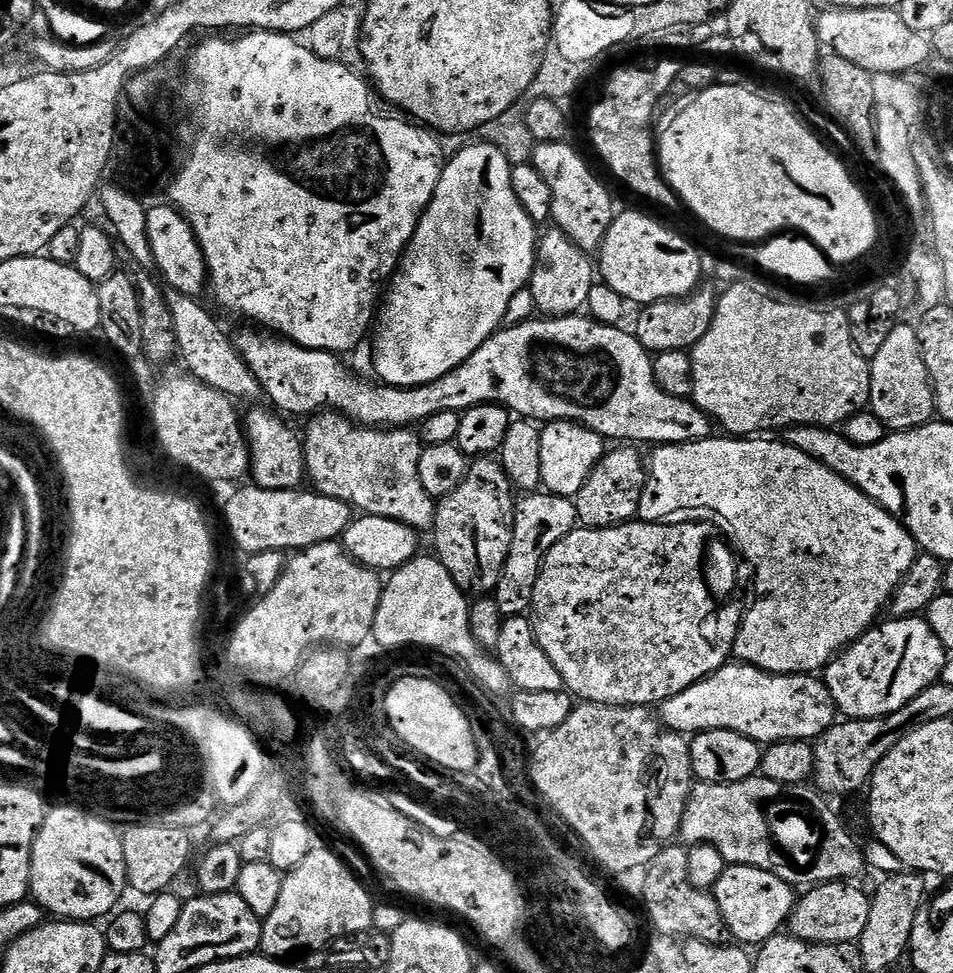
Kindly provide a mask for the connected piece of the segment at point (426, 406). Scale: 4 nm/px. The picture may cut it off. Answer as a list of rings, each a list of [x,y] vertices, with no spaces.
[[[587,314],[533,318],[521,324],[501,327],[492,333],[487,342],[478,346],[478,350],[474,350],[466,362],[450,370],[450,374],[413,388],[394,388],[383,382],[376,385],[368,380],[359,380],[335,352],[304,348],[282,336],[265,334],[248,326],[235,333],[234,343],[240,357],[250,368],[250,374],[258,378],[267,399],[272,399],[272,406],[282,414],[289,412],[292,416],[308,418],[331,410],[348,417],[355,424],[363,424],[365,428],[407,428],[423,425],[434,414],[463,414],[468,408],[479,404],[503,404],[509,413],[533,422],[572,420],[605,438],[617,436],[620,439],[617,441],[635,442],[637,445],[685,444],[709,439],[713,435],[713,421],[691,399],[674,398],[662,391],[658,382],[654,382],[652,356],[631,331],[624,330],[614,324],[593,320]]]

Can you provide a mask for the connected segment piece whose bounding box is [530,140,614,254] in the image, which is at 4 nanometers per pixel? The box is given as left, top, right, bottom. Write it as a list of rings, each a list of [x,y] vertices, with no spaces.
[[[555,140],[549,144],[536,144],[530,161],[546,178],[552,195],[551,223],[560,229],[581,249],[592,254],[600,247],[614,219],[612,196],[608,188],[592,173],[592,168],[568,145]]]

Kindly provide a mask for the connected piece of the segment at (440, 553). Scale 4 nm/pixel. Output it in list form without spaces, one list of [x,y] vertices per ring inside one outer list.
[[[496,458],[473,459],[464,481],[450,494],[439,497],[436,523],[430,529],[436,539],[434,556],[469,597],[484,598],[496,591],[514,538],[516,501],[510,478]]]

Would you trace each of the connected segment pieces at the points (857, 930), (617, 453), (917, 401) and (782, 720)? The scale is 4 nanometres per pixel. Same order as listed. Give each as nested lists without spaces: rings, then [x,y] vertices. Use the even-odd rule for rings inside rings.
[[[833,882],[809,887],[805,896],[801,895],[792,909],[790,932],[798,940],[808,944],[843,944],[852,946],[859,941],[866,921],[870,919],[872,905],[869,893],[863,892],[852,882]]]
[[[616,447],[620,448],[614,449],[613,452],[612,449],[605,451],[604,456],[598,462],[598,466],[594,466],[590,478],[582,486],[582,490],[578,490],[578,494],[574,498],[577,521],[585,528],[614,528],[618,524],[626,524],[637,519],[642,490],[648,480],[646,460],[645,457],[642,458],[635,452],[635,450],[637,451],[635,447]]]
[[[897,322],[890,330],[882,350],[871,360],[870,411],[892,432],[909,432],[929,423],[936,412],[936,395],[932,379],[922,362],[922,350],[918,346],[918,334],[911,323]]]
[[[729,662],[682,690],[682,694],[663,700],[658,706],[658,719],[671,732],[730,730],[767,746],[787,740],[815,742],[837,723],[838,713],[830,690],[815,675],[777,676],[749,664]]]

